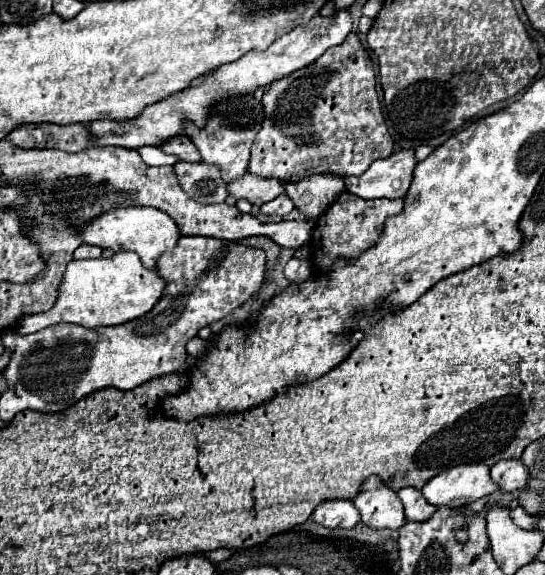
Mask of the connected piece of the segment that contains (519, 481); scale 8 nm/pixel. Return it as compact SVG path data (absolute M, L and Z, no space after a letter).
M501 460L491 468L493 480L503 492L515 492L529 484L529 470L521 460Z

